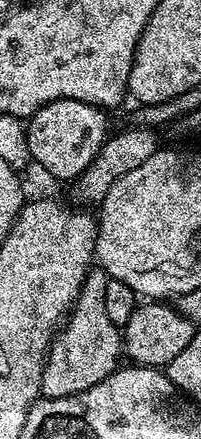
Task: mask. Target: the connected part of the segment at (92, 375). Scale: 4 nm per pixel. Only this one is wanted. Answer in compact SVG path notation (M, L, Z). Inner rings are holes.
M91 269L87 273L78 300L50 343L46 363L42 366L41 394L45 398L72 397L76 393L84 393L118 370L124 355L124 335L116 324L108 321L108 309L104 305L107 278L106 272L101 269Z

